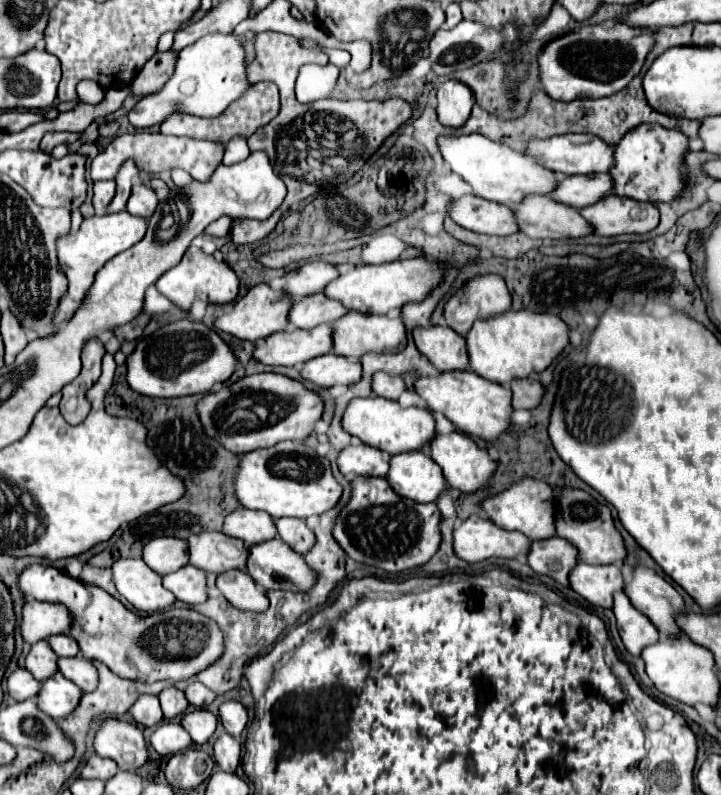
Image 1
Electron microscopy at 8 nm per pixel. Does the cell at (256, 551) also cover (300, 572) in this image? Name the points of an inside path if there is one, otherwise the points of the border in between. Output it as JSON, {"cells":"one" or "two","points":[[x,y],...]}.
{"cells":"one","points":[[294,572]]}

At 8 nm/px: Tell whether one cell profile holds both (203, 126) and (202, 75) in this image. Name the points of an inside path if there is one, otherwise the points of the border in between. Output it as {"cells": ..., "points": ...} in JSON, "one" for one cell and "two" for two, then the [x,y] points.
{"cells":"two","points":[[164,122],[171,114],[175,113],[197,115],[198,117],[217,117],[223,114],[233,102],[236,102],[236,99],[242,96]]}

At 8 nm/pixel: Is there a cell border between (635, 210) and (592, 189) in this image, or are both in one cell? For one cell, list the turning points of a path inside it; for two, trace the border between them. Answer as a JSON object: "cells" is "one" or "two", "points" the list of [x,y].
{"cells":"two","points":[[580,210],[598,203],[605,196],[613,194]]}

